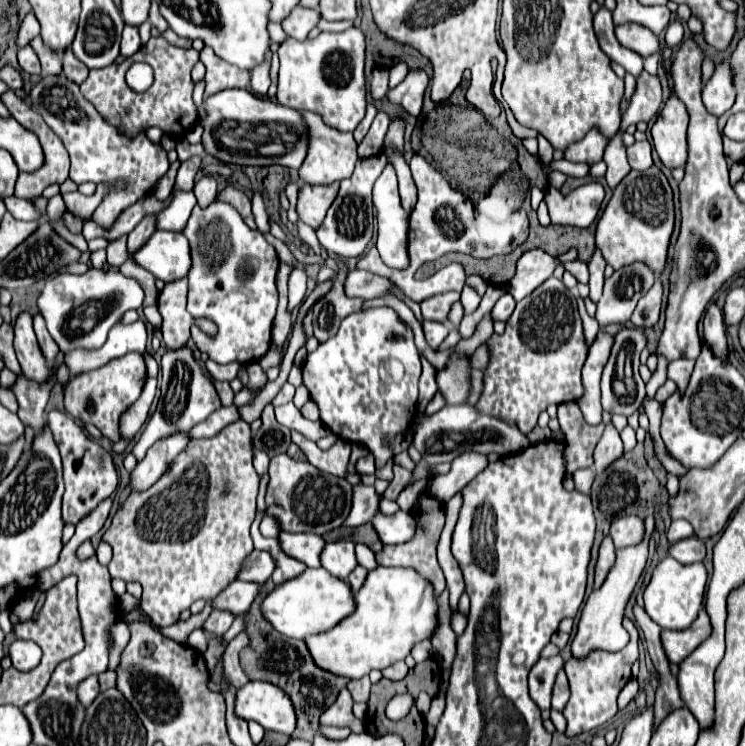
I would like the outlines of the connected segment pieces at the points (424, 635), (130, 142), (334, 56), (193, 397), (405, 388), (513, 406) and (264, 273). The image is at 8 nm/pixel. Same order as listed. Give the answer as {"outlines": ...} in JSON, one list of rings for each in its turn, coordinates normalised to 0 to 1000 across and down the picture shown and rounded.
{"outlines":[[[[503,761],[495,767],[487,791],[477,796],[479,818],[447,845],[415,853],[412,869],[420,885],[439,901],[466,909],[487,909],[498,898],[544,885],[554,866],[579,858],[589,842],[589,810],[581,783],[554,761]]],[[[85,99],[77,102],[58,102],[55,110],[50,110],[42,123],[42,145],[58,155],[63,169],[85,188],[93,209],[95,209],[95,233],[93,239],[101,247],[111,244],[154,244],[160,239],[170,241],[173,249],[165,257],[152,257],[130,276],[130,282],[122,287],[119,295],[128,296],[136,306],[146,308],[160,287],[187,271],[189,265],[200,263],[211,241],[216,241],[227,228],[224,204],[213,190],[203,190],[195,177],[187,177],[184,182],[168,182],[160,177],[157,169],[146,166],[117,131],[111,131],[106,115],[87,105]]],[[[468,38],[463,43],[431,43],[420,54],[393,54],[388,51],[374,64],[374,118],[372,134],[380,142],[399,145],[399,147],[417,147],[428,153],[439,169],[455,177],[474,177],[479,166],[490,155],[490,137],[493,137],[493,107],[490,107],[490,48],[482,38]]],[[[248,461],[248,464],[238,466],[238,469],[224,469],[219,475],[219,480],[216,480],[216,499],[219,499],[219,512],[216,512],[213,544],[211,544],[208,555],[203,558],[203,563],[197,566],[189,587],[179,598],[179,609],[181,609],[184,617],[192,617],[195,606],[213,587],[224,587],[224,582],[254,579],[256,571],[272,566],[275,560],[281,560],[281,555],[286,550],[291,550],[297,544],[291,523],[289,523],[278,496],[272,493],[272,488],[267,485],[267,480],[262,477],[259,466],[254,461]]],[[[519,410],[466,424],[455,445],[428,461],[407,491],[407,515],[431,550],[431,566],[450,584],[493,598],[503,611],[503,627],[528,617],[525,590],[554,568],[562,504],[565,480],[554,458],[554,442]]],[[[740,370],[715,394],[694,405],[672,450],[656,453],[659,485],[640,547],[656,558],[694,566],[702,582],[721,571],[721,558],[737,542],[777,536],[783,528],[780,493],[788,480],[772,397]]],[[[286,271],[278,279],[259,279],[259,287],[246,308],[246,314],[256,324],[256,346],[259,357],[251,370],[254,375],[254,405],[251,416],[259,426],[281,426],[291,434],[294,445],[289,453],[272,448],[262,434],[256,437],[256,456],[270,472],[278,472],[283,483],[294,488],[307,485],[342,485],[348,483],[364,464],[364,440],[372,421],[372,383],[369,370],[374,359],[374,346],[369,332],[353,319],[348,308],[337,308],[326,292],[315,284],[313,276],[302,271]]]]}

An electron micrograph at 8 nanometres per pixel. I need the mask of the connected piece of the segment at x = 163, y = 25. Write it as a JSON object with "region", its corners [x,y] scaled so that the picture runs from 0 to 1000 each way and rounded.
{"region":[[[205,5],[203,8],[203,16],[200,16],[200,29],[205,32],[205,35],[211,35],[213,38],[213,43],[221,43],[227,35],[224,35],[224,27],[216,21],[216,16],[213,16],[213,5]]]}

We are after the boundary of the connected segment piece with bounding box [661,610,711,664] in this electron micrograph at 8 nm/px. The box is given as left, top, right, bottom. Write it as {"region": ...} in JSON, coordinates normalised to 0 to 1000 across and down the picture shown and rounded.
{"region":[[[944,818],[938,823],[938,828],[930,834],[928,842],[914,845],[914,847],[903,847],[903,845],[890,845],[887,858],[890,858],[890,869],[895,874],[898,887],[911,890],[917,887],[917,882],[922,882],[938,863],[944,863],[949,858],[949,853],[954,853],[954,834],[952,834],[952,823]]]}

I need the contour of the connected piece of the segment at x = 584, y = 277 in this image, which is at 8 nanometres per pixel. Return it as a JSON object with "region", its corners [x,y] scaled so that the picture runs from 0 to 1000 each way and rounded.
{"region":[[[764,350],[756,354],[757,359],[772,370],[774,377],[781,381],[788,381],[791,375],[791,363],[788,354],[779,350]]]}

